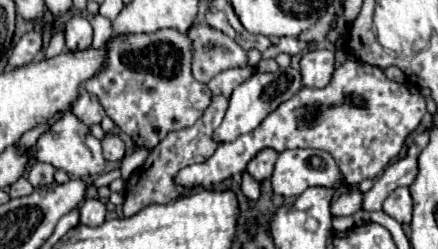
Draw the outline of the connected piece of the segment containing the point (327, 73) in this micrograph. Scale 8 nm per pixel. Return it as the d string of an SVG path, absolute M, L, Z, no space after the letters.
M312 50L302 60L302 84L324 88L330 84L334 76L334 52L332 50Z

